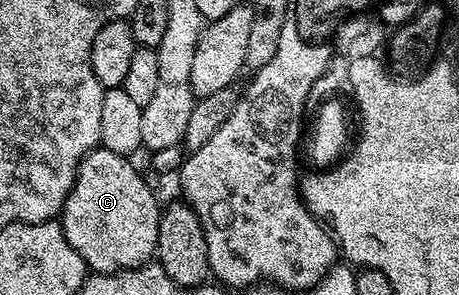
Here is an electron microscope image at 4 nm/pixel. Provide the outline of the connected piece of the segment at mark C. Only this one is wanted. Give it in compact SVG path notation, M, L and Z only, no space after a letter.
M104 148L93 150L77 169L77 179L61 210L59 221L71 248L83 256L86 267L98 274L115 274L144 266L156 255L159 220L162 207L157 206L157 198L151 187L145 183L146 175L136 170L128 157Z

